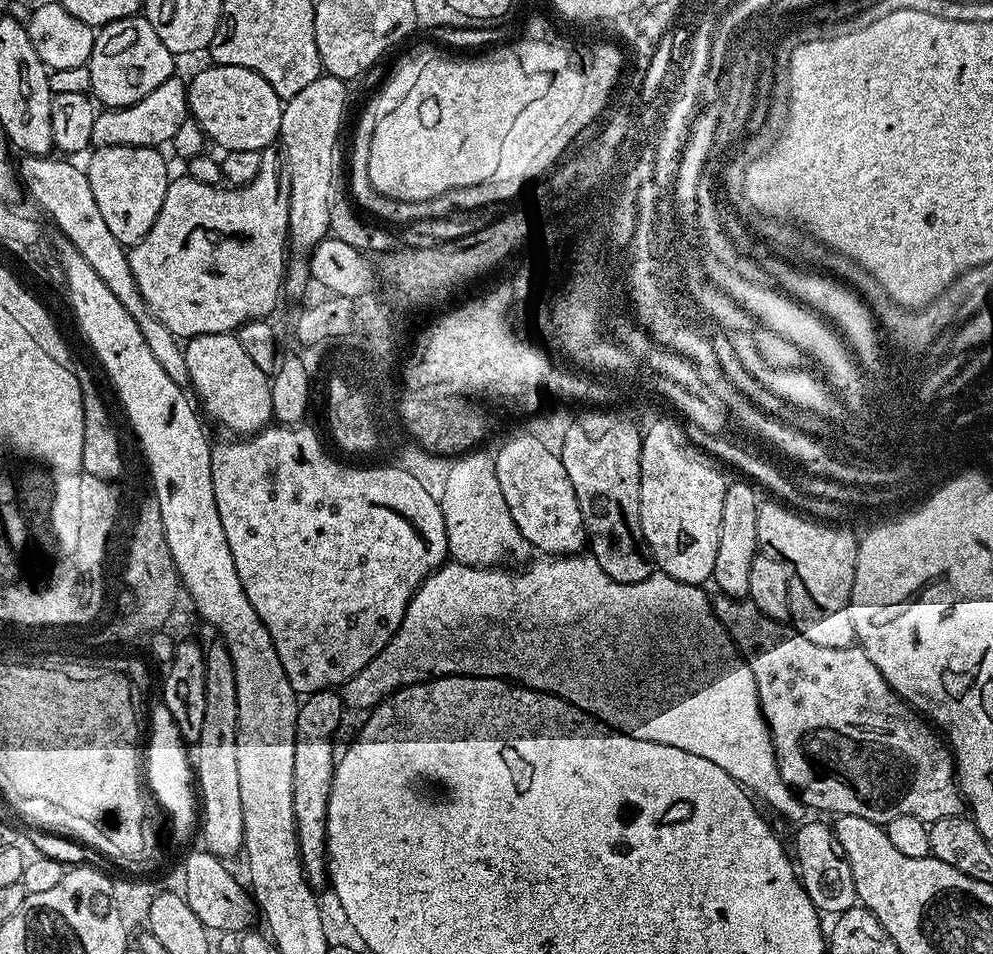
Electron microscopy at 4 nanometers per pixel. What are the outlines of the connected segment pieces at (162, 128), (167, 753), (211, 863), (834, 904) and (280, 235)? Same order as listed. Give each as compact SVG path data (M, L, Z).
M173 74L169 80L162 82L158 90L146 94L136 104L129 108L115 110L100 110L96 113L92 144L105 148L106 146L138 146L139 148L154 148L167 145L178 134L178 126L189 119L188 86L179 75Z
M156 702L150 714L150 738L148 740L148 750L146 748L144 752L144 778L163 813L169 819L172 818L172 822L170 824L169 821L168 826L171 826L172 836L178 842L184 841L193 832L195 822L196 825L198 822L198 798L194 770L190 763L189 751L187 754L186 750L188 750L186 742L181 738L181 732L178 730L174 718L171 717L170 710L167 710L163 702Z
M207 850L192 852L182 860L186 870L186 890L183 894L184 901L198 914L198 922L202 922L213 933L236 932L243 933L253 927L252 919L257 919L258 909L250 895L249 889L243 883L232 877L232 872L227 868L221 857Z
M812 820L809 824L801 823L796 832L796 852L794 848L794 860L798 865L798 875L806 894L810 894L810 902L814 902L817 912L821 914L839 914L857 907L856 891L854 890L854 874L850 870L850 862L842 850L842 842L838 842L835 831L818 821Z
M269 146L261 151L262 166L258 174L249 184L243 186L217 186L198 182L192 176L181 174L173 179L166 190L166 198L162 202L162 210L158 210L158 219L154 226L136 244L127 249L128 262L130 264L130 274L134 274L134 282L146 302L149 312L166 326L178 338L191 338L202 334L218 334L219 332L235 333L237 328L241 328L247 320L262 320L271 317L271 312L275 310L276 303L282 300L282 289L284 287L284 277L286 275L286 255L284 247L287 249L290 244L290 233L288 231L288 219L290 218L290 174L288 173L288 157L285 156L283 147Z

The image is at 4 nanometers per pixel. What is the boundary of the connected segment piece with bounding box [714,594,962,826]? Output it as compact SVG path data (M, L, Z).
M723 594L717 595L717 597L717 600L714 600L714 611L720 619L720 625L732 639L733 644L736 645L736 650L746 662L746 666L750 666L750 674L754 674L754 682L758 686L760 713L763 714L765 722L768 723L768 729L772 735L772 745L776 747L778 770L789 788L796 793L805 809L817 808L820 812L832 812L831 814L836 816L866 818L870 822L881 826L888 824L890 818L899 818L902 814L910 814L910 818L931 822L942 815L942 810L959 809L956 807L962 804L962 797L958 791L957 781L954 779L956 766L951 759L940 760L942 740L937 729L888 685L886 678L878 670L878 666L874 666L874 662L870 662L870 658L864 653L863 648L859 646L851 648L818 646L814 642L810 642L810 638L806 638L787 623L771 620L769 616L764 616L762 610L758 610L758 606L754 606L751 600L747 598L737 598Z

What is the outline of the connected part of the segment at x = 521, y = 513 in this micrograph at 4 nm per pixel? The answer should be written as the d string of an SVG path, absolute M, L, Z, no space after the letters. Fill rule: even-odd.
M527 430L510 437L500 449L495 449L494 455L498 486L502 486L506 506L510 506L510 518L514 518L514 526L518 526L525 542L545 557L583 553L586 533L582 510L559 455Z

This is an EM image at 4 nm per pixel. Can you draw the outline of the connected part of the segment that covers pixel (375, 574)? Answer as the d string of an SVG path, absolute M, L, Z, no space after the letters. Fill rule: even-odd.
M269 426L247 438L228 438L232 440L226 441L225 444L219 445L217 443L212 450L214 502L218 506L218 518L222 518L222 530L226 530L226 542L230 542L230 554L234 554L234 566L238 570L238 578L242 582L242 590L246 590L246 598L250 598L250 606L254 606L258 618L262 618L262 622L266 626L266 630L274 642L274 650L282 662L282 670L286 670L286 678L297 694L327 692L333 686L343 686L350 678L354 678L354 674L358 674L358 670L362 670L362 666L369 664L369 662L384 649L386 642L390 642L390 638L394 638L394 634L398 630L398 626L402 622L402 618L408 609L408 603L411 602L412 595L419 590L420 583L449 559L446 526L442 518L440 501L432 498L429 491L427 491L413 475L406 474L405 471L396 469L393 466L386 466L386 468L347 468L346 465L339 464L339 462L324 449L324 444L320 441L320 436L314 429L304 427L305 426Z

